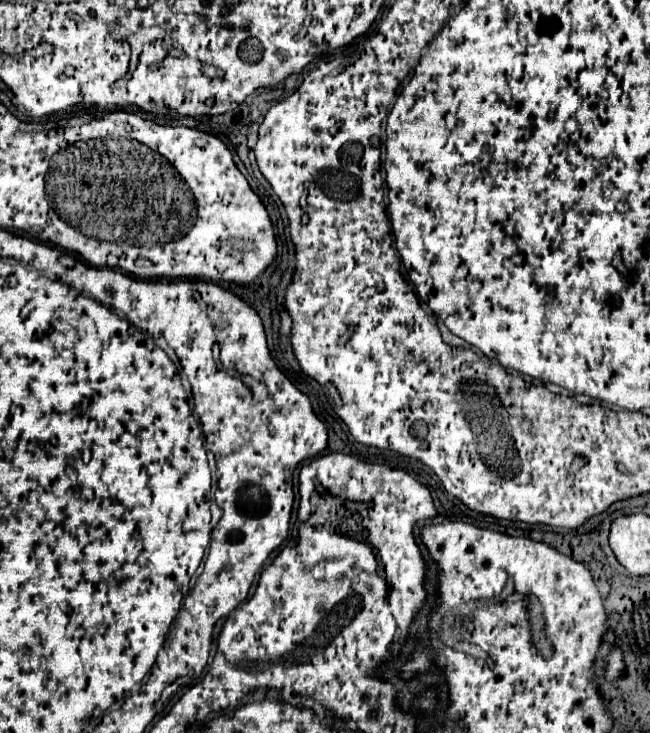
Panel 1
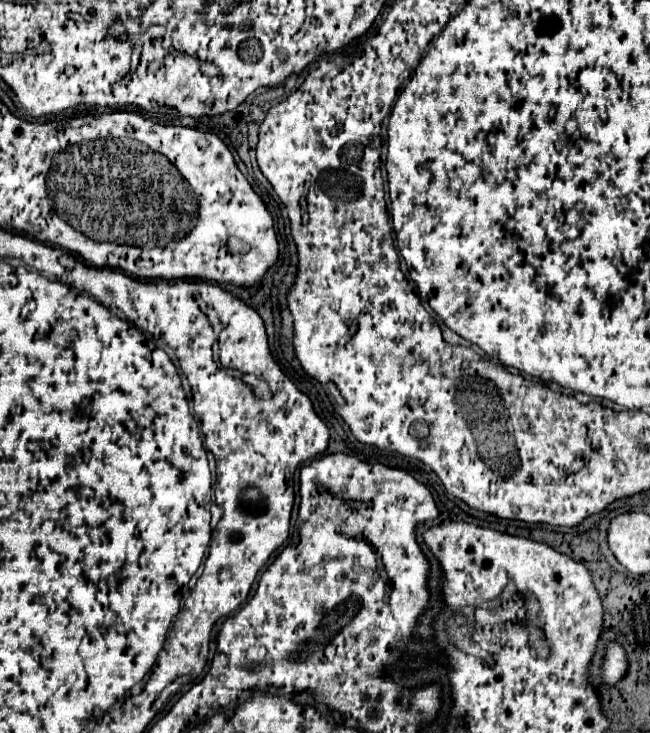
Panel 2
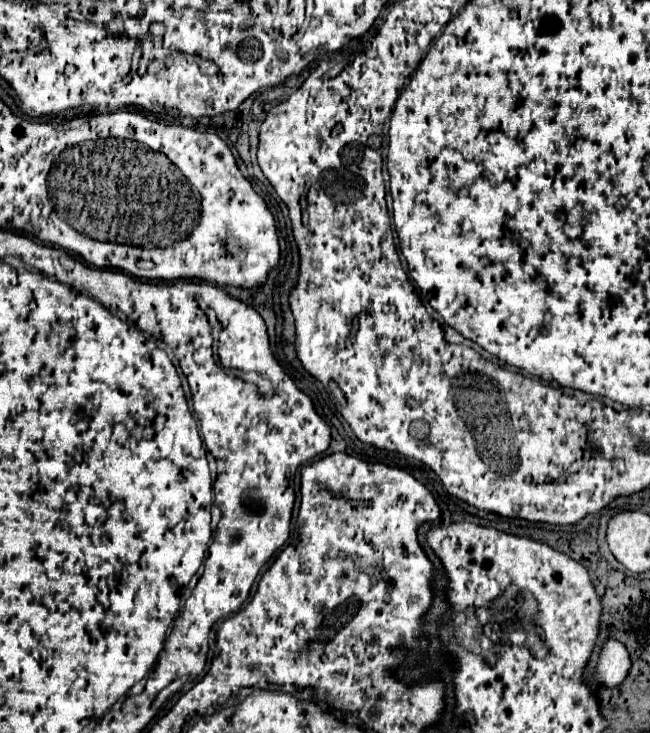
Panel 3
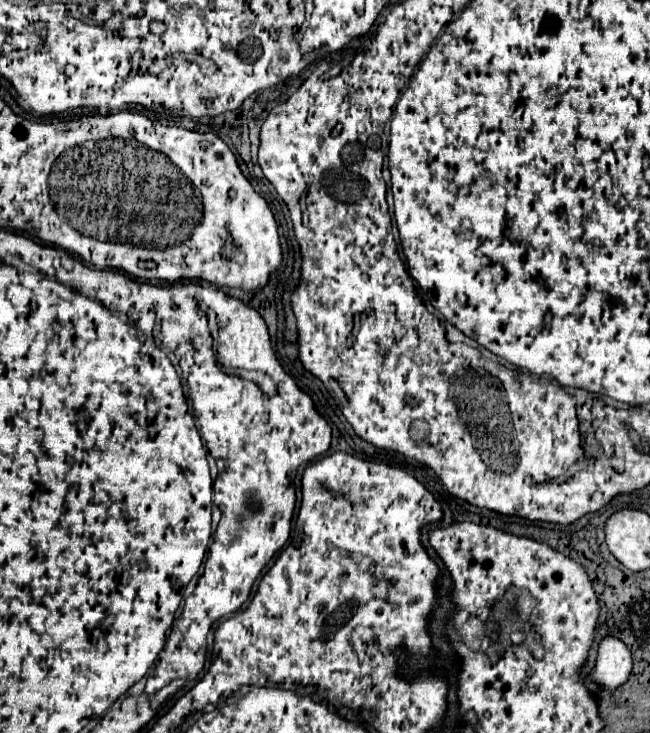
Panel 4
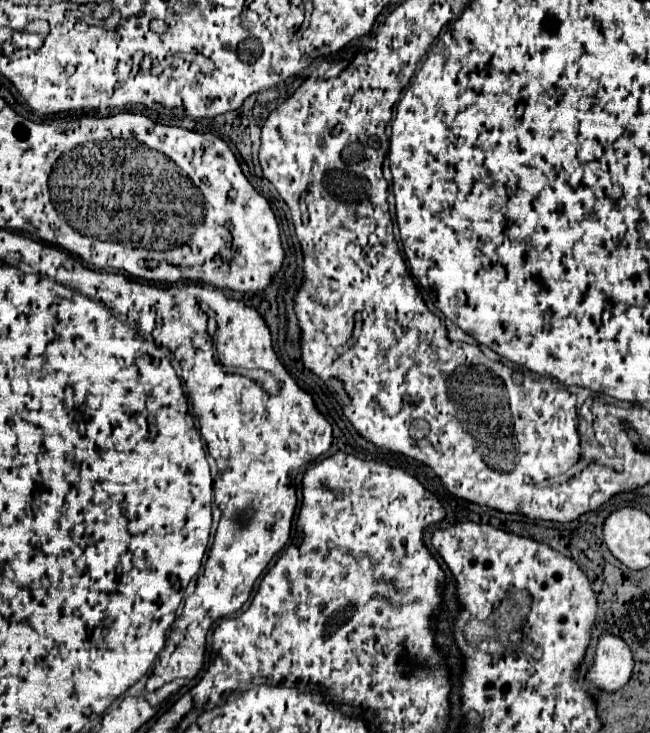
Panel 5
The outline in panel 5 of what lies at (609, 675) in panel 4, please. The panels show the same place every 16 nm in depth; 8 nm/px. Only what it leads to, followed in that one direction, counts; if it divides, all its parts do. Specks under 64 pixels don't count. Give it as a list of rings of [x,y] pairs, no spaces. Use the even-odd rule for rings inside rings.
[[[604,634],[600,636],[596,660],[586,678],[598,688],[606,692],[614,692],[630,680],[632,668],[634,668],[634,660],[624,640],[612,634]]]

